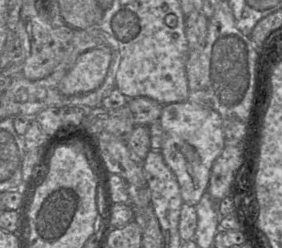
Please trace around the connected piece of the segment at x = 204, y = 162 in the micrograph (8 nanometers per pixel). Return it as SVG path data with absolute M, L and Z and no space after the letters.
M189 101L169 103L163 106L157 128L161 134L159 151L179 183L182 199L195 206L207 192L212 165L226 146L222 119L214 110Z

